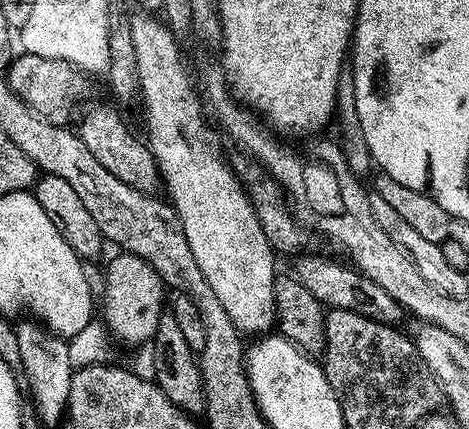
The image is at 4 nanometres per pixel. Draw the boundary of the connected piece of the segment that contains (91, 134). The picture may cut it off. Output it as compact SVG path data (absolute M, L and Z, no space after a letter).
M95 104L79 120L77 131L81 142L85 142L89 154L104 166L115 178L121 179L134 189L150 193L152 184L158 185L161 177L156 166L155 156L142 139L137 140L126 128L119 117L118 107L110 108L107 104Z

